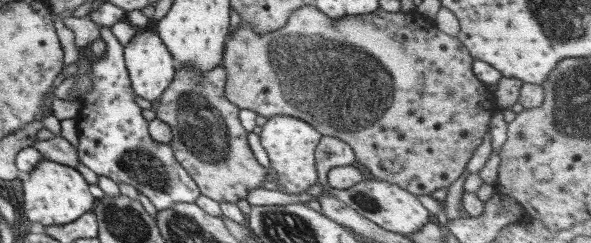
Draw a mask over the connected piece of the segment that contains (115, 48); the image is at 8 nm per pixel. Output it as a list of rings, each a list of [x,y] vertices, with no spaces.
[[[99,26],[101,40],[106,44],[104,53],[90,64],[87,72],[90,80],[89,89],[81,98],[80,106],[74,120],[78,133],[77,156],[78,162],[91,169],[97,177],[107,177],[119,184],[124,182],[135,188],[136,192],[145,195],[156,210],[169,209],[174,202],[194,202],[200,195],[198,186],[186,173],[186,170],[176,161],[173,151],[168,144],[153,141],[148,134],[148,121],[143,119],[141,108],[133,102],[136,94],[130,87],[128,72],[123,58],[123,45],[111,34],[109,28]]]

